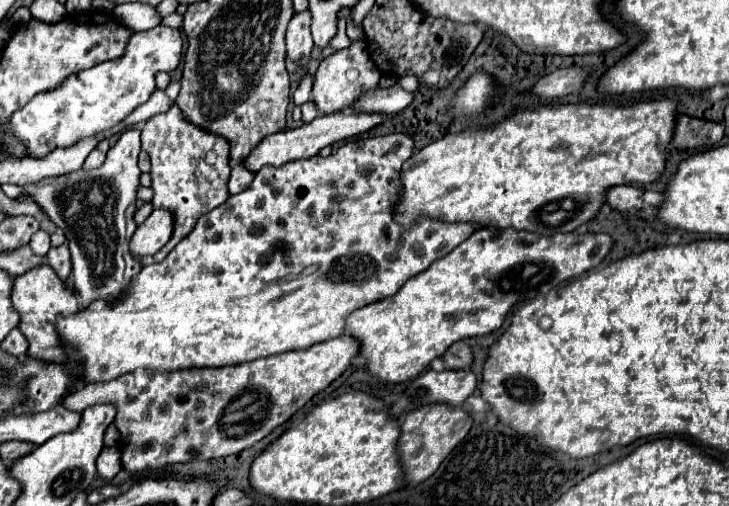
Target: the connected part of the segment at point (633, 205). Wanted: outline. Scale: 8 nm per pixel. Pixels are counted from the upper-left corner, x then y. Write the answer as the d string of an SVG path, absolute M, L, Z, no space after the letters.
M616 185L606 193L606 203L618 211L630 211L642 207L642 189L634 185Z

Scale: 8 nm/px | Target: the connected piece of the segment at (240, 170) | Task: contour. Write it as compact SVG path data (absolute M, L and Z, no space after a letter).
M236 163L232 167L232 175L230 175L230 181L228 181L228 189L230 193L240 193L246 189L246 185L250 185L254 179L254 173L250 169L246 169L242 163Z

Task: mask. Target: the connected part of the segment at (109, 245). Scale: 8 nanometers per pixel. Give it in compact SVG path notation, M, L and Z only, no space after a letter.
M130 127L120 133L118 141L110 147L108 157L100 169L94 171L74 171L60 177L48 177L34 185L2 185L2 191L16 199L20 193L28 191L34 195L36 203L44 213L64 231L70 241L72 253L72 275L74 287L80 293L84 305L94 299L116 297L126 289L126 283L142 269L142 263L132 257L128 241L136 229L136 189L140 185L140 127Z

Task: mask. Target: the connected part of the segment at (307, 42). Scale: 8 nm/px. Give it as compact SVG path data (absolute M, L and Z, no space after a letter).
M296 13L286 29L286 57L298 67L308 69L314 41L310 35L310 13Z

